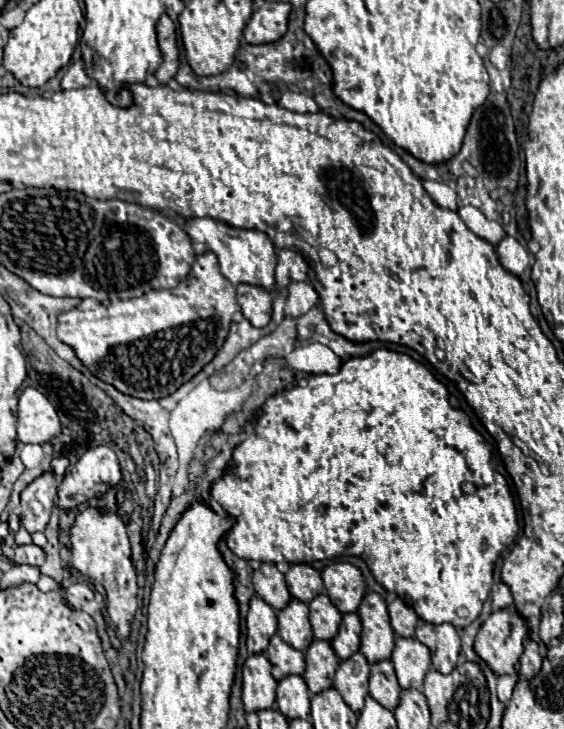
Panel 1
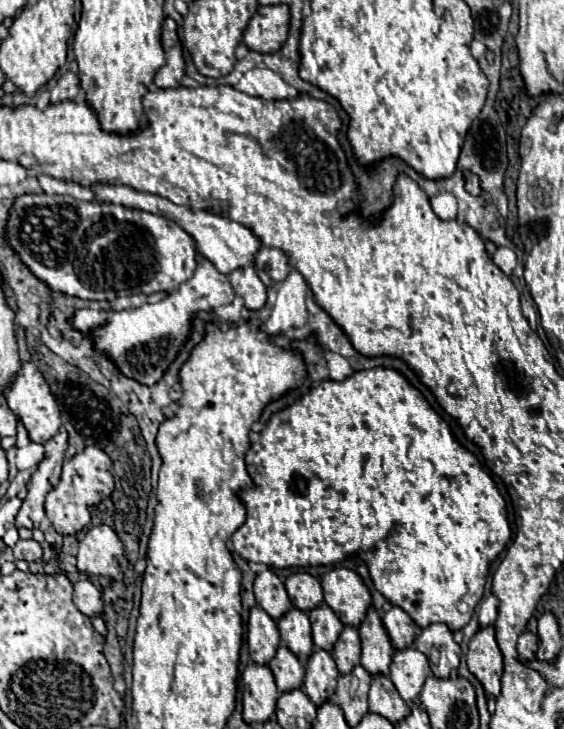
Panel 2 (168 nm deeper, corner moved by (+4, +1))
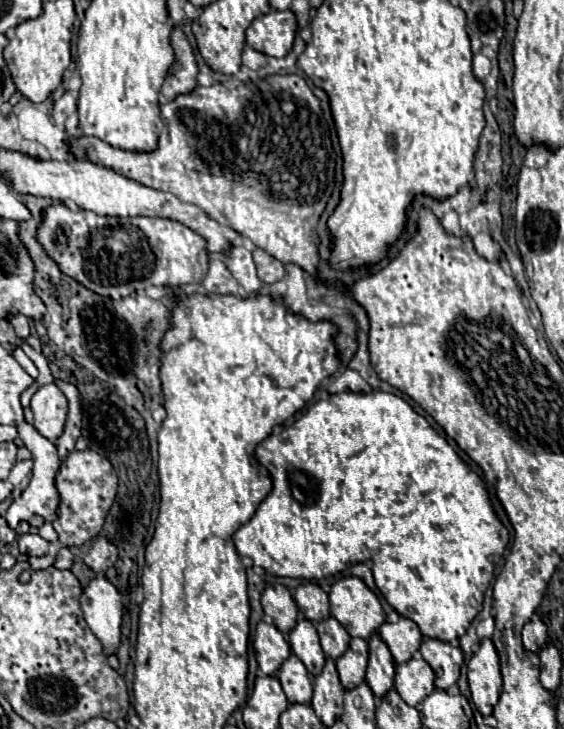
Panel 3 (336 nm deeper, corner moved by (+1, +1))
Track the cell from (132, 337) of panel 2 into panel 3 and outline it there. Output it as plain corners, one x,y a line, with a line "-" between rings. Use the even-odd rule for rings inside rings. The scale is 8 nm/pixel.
219,258
209,260
209,270
207,270
207,276
203,278
201,286
207,294
237,294
237,290
239,290
237,280
231,276
225,262

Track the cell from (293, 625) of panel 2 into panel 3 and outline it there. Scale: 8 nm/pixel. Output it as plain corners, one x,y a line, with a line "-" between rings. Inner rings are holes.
301,616
295,624
295,628
287,634
287,640
291,644
293,654
305,664
309,674
317,676
323,668
325,654
319,646
319,636
317,636
317,630
315,630
313,622

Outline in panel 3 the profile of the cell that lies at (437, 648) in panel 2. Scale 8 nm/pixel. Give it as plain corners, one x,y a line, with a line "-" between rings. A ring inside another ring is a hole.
425,638
419,648
423,660
435,672
435,686
447,690
453,686
460,676
460,669
464,663
464,655
460,647
453,647
449,642
439,638

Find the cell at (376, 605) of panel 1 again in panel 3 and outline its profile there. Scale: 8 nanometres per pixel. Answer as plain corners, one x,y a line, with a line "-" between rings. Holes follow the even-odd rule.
373,634
369,638
369,664
365,680
377,698
383,696
387,688
393,688
393,676
395,676
395,660
387,644
379,638
379,634

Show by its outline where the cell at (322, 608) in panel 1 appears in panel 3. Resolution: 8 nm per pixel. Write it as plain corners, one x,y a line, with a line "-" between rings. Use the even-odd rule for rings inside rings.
325,618
321,622
315,624
317,632
319,632
319,638
321,638
321,648
327,656
331,656
333,660
337,660
345,650
347,650
347,644
351,640
351,636
347,634
347,630
333,618

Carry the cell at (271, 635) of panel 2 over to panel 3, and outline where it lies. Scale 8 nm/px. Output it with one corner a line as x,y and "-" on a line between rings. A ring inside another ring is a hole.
263,620
255,628
253,646
255,646
259,668
267,676
273,676
277,672
279,664
291,654
291,648
289,648
285,636
273,624
267,624

